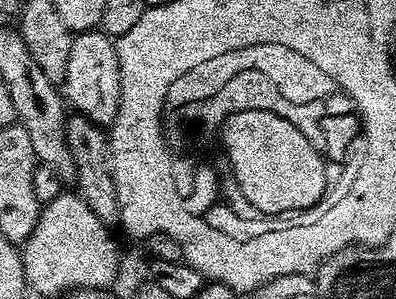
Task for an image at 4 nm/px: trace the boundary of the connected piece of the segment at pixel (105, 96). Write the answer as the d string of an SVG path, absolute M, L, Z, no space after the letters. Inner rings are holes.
M98 28L75 33L71 37L68 52L68 68L64 83L65 101L88 120L103 128L109 128L113 126L118 115L121 91L117 45Z

